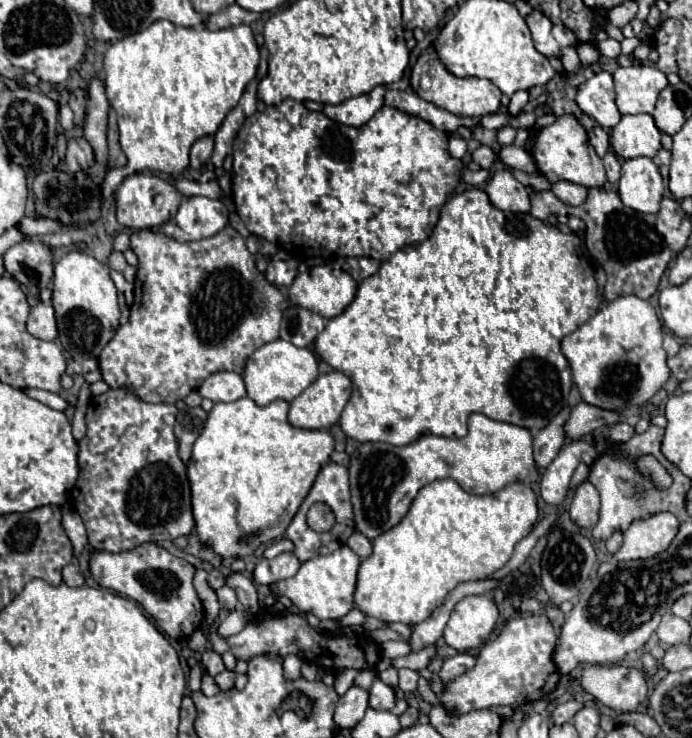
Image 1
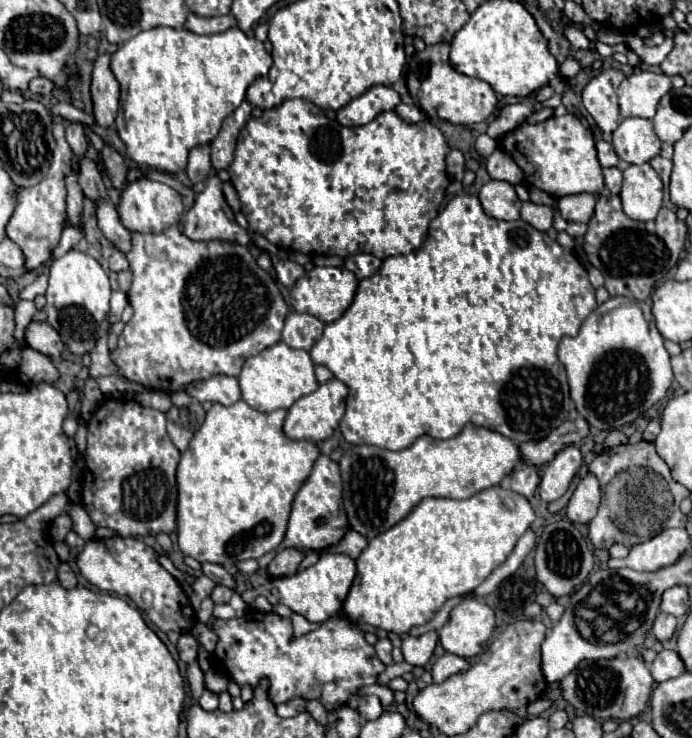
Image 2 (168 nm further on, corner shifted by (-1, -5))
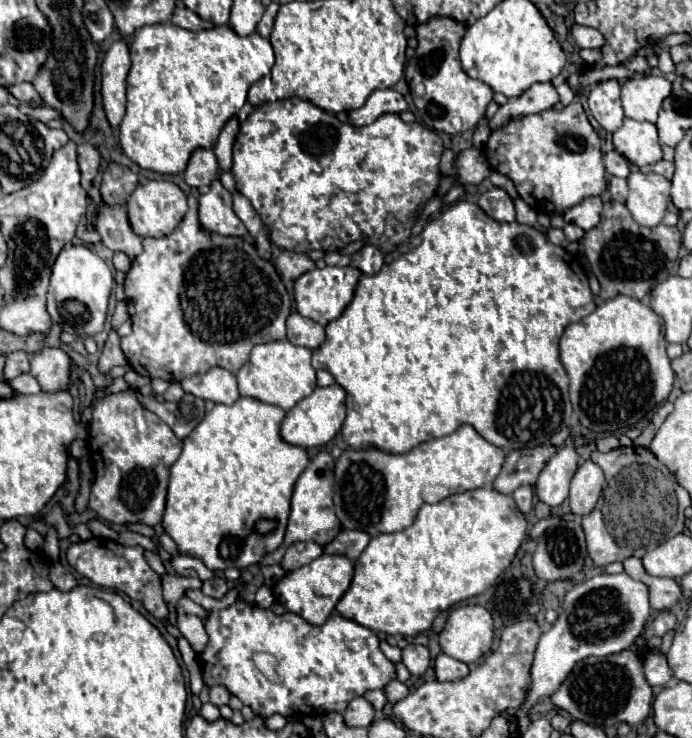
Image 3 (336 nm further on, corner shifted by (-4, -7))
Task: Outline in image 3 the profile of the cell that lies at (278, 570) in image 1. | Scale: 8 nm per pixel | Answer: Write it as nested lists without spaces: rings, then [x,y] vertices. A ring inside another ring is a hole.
[[[296,542],[286,550],[280,566],[286,572],[292,572],[292,570],[298,570],[300,566],[306,566],[308,562],[316,560],[320,554],[322,554],[322,546],[316,546],[314,542]]]

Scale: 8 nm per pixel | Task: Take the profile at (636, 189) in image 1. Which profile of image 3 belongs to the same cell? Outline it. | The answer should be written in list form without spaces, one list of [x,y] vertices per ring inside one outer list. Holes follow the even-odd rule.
[[[634,170],[628,176],[628,186],[630,186],[630,194],[628,194],[626,206],[632,214],[632,218],[640,226],[650,226],[650,228],[658,226],[666,214],[666,206],[668,206],[668,198],[670,198],[670,182],[660,174],[654,174],[654,172],[644,174],[640,170]]]

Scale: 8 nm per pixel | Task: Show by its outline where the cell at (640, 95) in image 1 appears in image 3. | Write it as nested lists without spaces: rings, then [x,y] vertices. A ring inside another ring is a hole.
[[[642,76],[622,84],[622,108],[626,118],[656,122],[662,100],[672,92],[670,80],[664,76]]]

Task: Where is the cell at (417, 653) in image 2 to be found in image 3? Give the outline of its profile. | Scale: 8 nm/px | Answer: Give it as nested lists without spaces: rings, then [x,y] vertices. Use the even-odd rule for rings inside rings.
[[[408,644],[402,650],[402,662],[410,670],[410,674],[424,674],[426,668],[430,666],[430,650],[422,644]]]

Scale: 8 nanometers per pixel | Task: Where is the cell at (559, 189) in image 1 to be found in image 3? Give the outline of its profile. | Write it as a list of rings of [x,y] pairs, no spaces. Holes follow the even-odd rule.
[[[598,196],[594,198],[584,198],[580,204],[568,208],[564,212],[564,220],[572,222],[584,230],[590,230],[600,222],[600,212],[602,212],[602,200]]]

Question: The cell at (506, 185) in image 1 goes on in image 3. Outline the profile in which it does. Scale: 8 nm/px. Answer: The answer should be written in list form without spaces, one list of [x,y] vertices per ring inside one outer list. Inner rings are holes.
[[[490,188],[486,190],[480,200],[478,206],[490,216],[496,218],[496,222],[514,222],[516,220],[516,210],[514,210],[514,202],[508,196],[506,190],[502,188]]]

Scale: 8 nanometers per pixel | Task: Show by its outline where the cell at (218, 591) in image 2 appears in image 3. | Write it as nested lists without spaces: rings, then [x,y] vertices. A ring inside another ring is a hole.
[[[214,576],[212,580],[204,582],[202,592],[206,596],[212,596],[212,598],[224,598],[224,594],[228,592],[228,584],[226,584],[226,580],[222,576]]]

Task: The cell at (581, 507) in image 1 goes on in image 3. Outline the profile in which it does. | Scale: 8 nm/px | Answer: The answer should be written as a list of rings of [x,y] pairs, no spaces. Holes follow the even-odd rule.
[[[586,460],[578,466],[572,486],[570,486],[570,510],[576,516],[586,516],[594,510],[600,494],[602,494],[604,474],[600,466],[592,460]]]

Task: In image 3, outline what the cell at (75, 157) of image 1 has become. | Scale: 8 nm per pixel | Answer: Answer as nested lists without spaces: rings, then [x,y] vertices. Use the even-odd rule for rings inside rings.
[[[98,206],[98,218],[94,224],[96,232],[102,236],[102,244],[114,252],[124,252],[130,258],[136,258],[142,250],[142,238],[130,228],[126,208],[122,206]]]

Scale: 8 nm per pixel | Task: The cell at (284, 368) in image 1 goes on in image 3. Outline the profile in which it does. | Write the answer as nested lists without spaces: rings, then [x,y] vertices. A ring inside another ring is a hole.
[[[288,340],[254,346],[250,360],[240,368],[236,376],[240,394],[290,410],[292,406],[296,406],[296,402],[310,396],[316,388],[316,370],[312,368],[310,358],[312,350],[294,346]]]

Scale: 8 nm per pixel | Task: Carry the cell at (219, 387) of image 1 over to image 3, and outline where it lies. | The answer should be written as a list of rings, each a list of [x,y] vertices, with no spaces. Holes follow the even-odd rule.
[[[212,368],[206,374],[184,378],[180,384],[186,394],[220,404],[234,404],[240,398],[236,376],[224,368]]]

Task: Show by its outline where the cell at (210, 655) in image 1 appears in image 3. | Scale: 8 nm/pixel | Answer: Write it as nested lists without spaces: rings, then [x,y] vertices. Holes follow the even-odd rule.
[[[216,684],[216,686],[210,688],[210,702],[212,702],[212,704],[222,706],[222,704],[228,704],[228,700],[230,700],[230,692],[228,692],[224,686]]]

